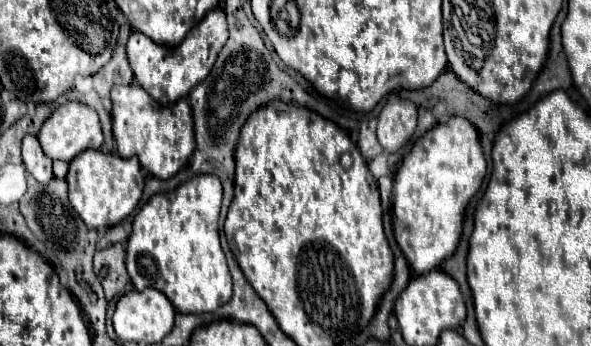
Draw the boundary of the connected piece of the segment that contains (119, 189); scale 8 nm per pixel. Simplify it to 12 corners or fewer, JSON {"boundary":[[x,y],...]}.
{"boundary":[[80,152],[68,200],[86,226],[104,230],[138,204],[138,158]]}

